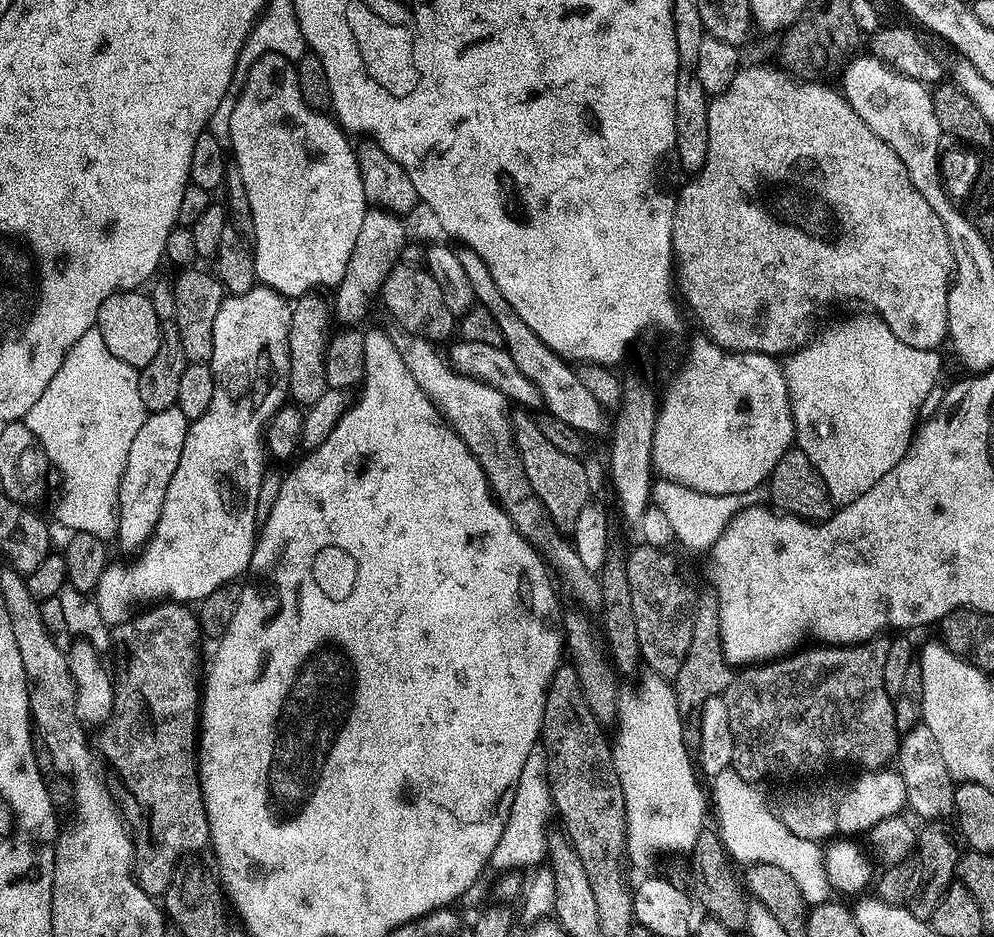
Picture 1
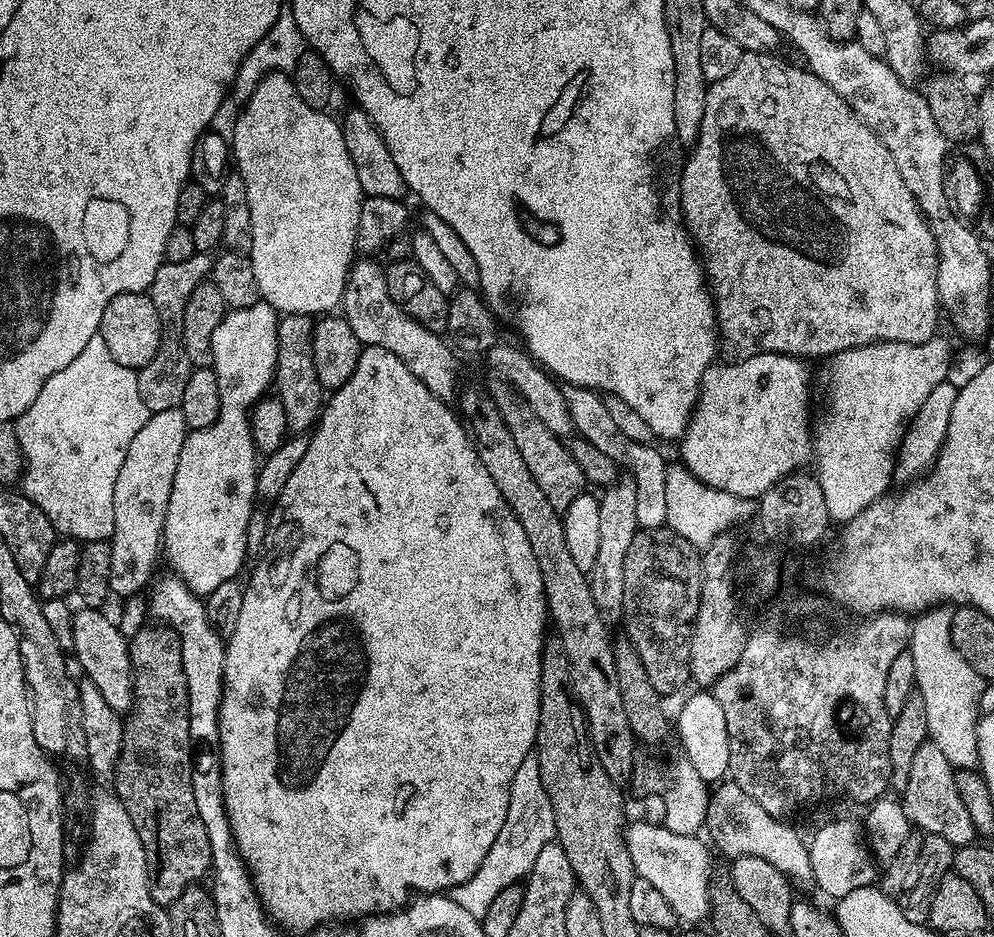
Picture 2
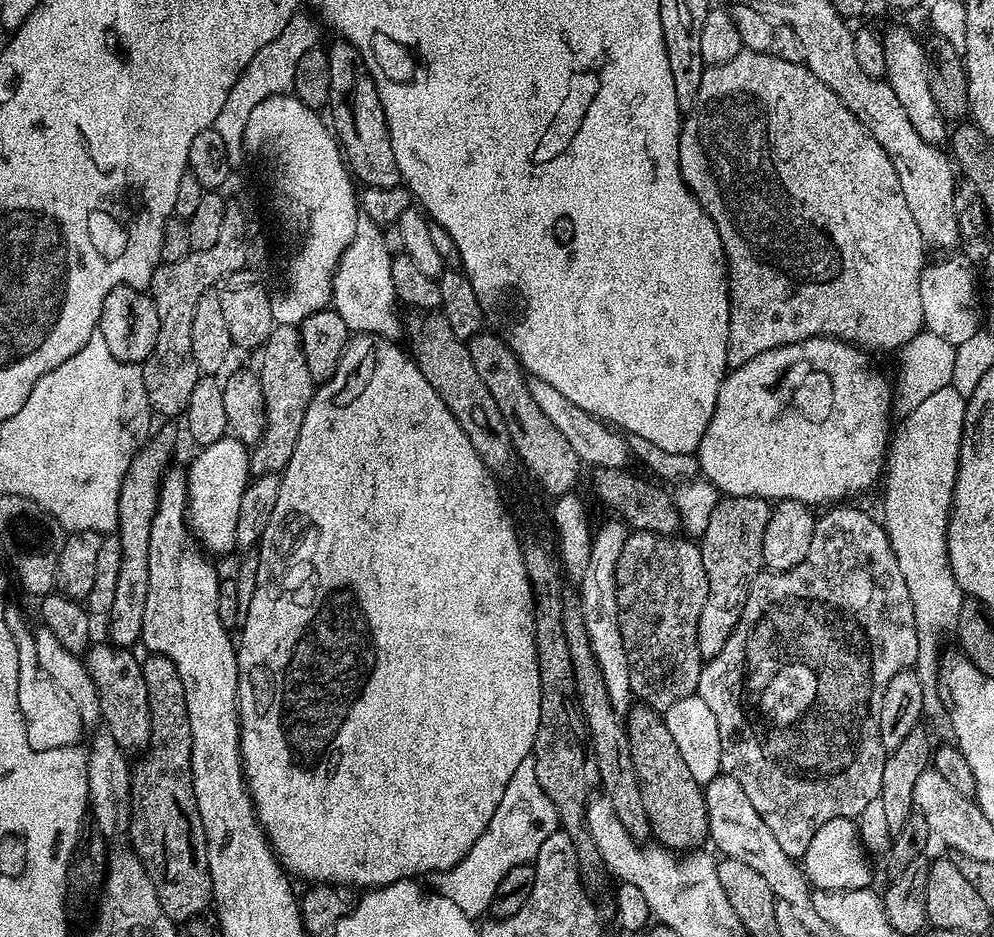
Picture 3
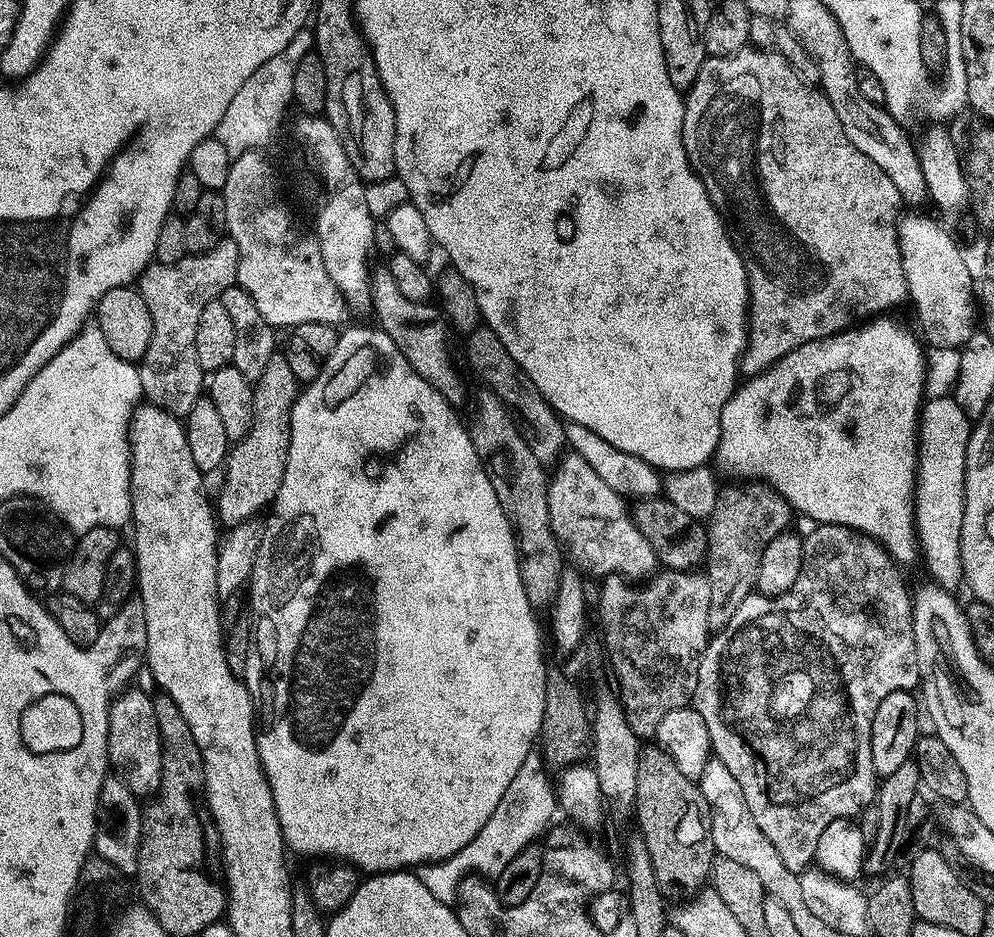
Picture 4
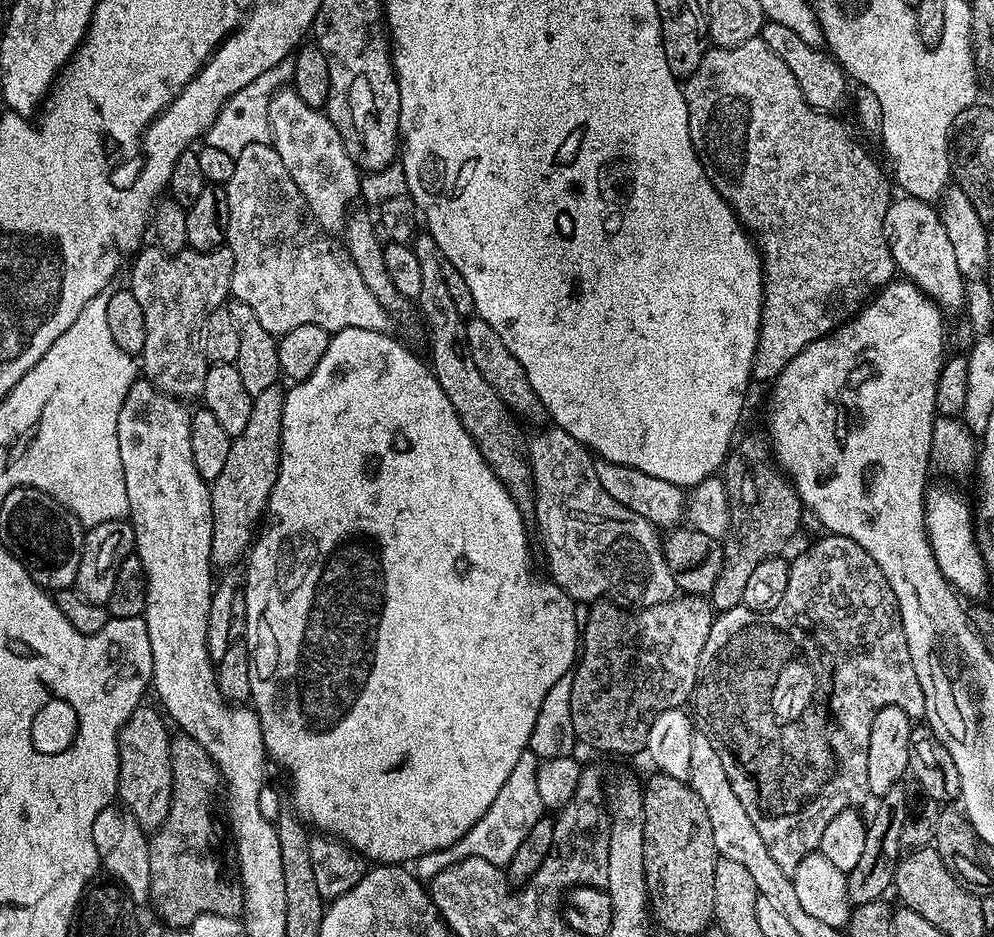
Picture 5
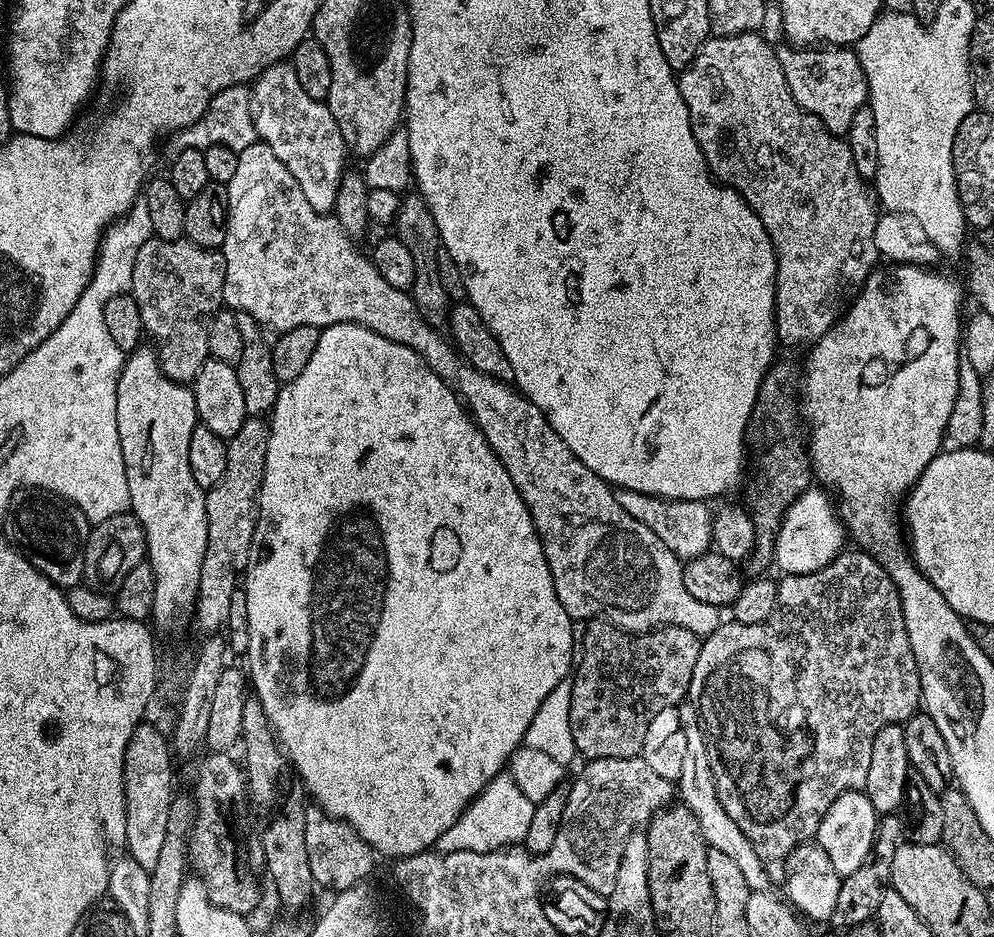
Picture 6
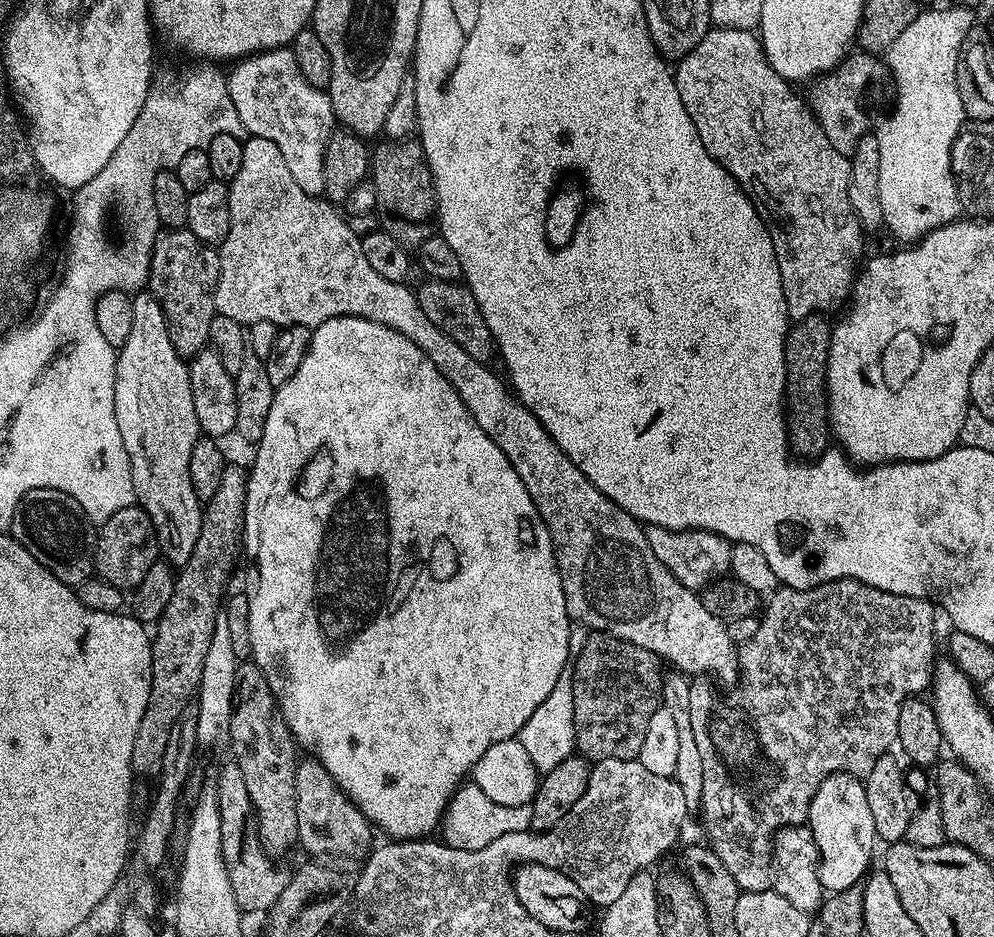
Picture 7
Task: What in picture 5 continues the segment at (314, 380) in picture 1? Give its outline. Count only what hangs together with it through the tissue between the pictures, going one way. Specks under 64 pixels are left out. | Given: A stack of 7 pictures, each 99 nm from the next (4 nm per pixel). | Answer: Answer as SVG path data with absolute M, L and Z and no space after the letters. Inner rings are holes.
M275 386L268 390L262 390L262 394L252 397L252 409L250 410L250 419L246 422L246 430L242 430L242 434L234 437L230 446L230 454L226 457L226 466L222 466L222 474L218 474L216 480L211 481L210 491L212 493L212 563L217 569L226 568L228 570L231 564L236 564L245 559L246 553L251 549L254 543L254 533L257 531L258 525L261 523L262 517L265 515L268 507L268 499L272 493L274 482L278 478L278 470L280 469L280 435L282 434L282 406L284 405L285 389Z

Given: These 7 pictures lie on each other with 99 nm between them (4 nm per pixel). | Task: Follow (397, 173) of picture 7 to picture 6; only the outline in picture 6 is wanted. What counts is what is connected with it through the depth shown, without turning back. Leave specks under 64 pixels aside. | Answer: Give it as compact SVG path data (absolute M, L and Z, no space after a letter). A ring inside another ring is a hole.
M419 194L405 195L400 201L400 209L396 215L394 235L406 246L406 251L414 258L414 282L410 289L412 301L416 304L420 316L432 328L440 330L448 323L450 301L438 274L439 256L442 253L438 226Z

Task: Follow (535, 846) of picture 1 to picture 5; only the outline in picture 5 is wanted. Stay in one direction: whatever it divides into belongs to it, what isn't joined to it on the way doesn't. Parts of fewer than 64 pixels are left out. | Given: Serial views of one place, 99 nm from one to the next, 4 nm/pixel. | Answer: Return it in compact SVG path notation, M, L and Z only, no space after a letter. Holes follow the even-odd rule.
M530 751L524 752L522 758L518 758L514 770L510 770L510 778L506 778L506 786L502 786L502 790L498 790L498 798L494 798L494 802L490 802L490 810L486 810L486 814L482 814L482 818L478 818L476 825L461 840L454 842L448 848L434 850L430 854L422 854L414 861L416 879L421 882L431 882L436 879L438 874L442 874L442 870L471 856L486 858L486 862L499 866L508 865L510 858L514 858L514 850L518 850L518 846L525 840L526 834L530 834L534 822L538 822L546 812L542 798L538 798L537 767L537 756Z

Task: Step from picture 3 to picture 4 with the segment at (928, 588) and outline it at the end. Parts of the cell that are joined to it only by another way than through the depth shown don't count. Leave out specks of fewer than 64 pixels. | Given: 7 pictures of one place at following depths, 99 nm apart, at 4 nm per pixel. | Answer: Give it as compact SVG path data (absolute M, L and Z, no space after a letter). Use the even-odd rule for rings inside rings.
M955 395L933 396L923 401L915 440L912 515L914 540L920 543L924 564L935 583L944 590L956 590L964 579L960 557L960 535L964 513L966 446L973 421L962 410Z

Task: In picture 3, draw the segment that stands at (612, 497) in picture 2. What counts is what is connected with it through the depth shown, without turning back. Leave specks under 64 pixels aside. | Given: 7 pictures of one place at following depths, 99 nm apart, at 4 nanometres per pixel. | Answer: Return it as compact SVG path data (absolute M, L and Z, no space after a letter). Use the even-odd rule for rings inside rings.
M612 518L612 521L604 523L600 530L598 528L593 533L589 565L578 585L578 595L593 655L599 664L612 708L619 716L626 716L634 703L628 651L622 642L617 600L617 564L628 534L627 525L618 518Z

